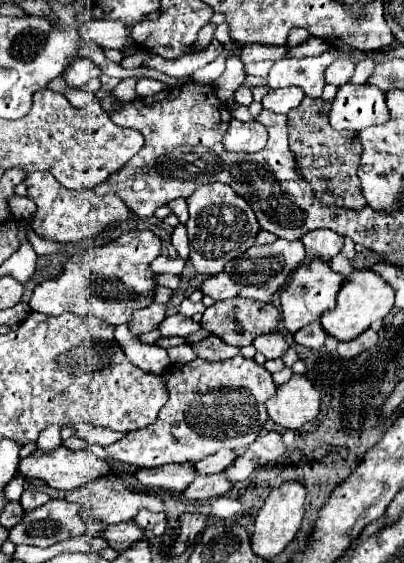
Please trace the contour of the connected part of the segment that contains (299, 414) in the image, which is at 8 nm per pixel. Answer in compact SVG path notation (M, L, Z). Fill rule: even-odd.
M292 374L292 378L280 384L276 394L270 396L266 410L274 424L296 430L318 416L320 392L304 374Z

